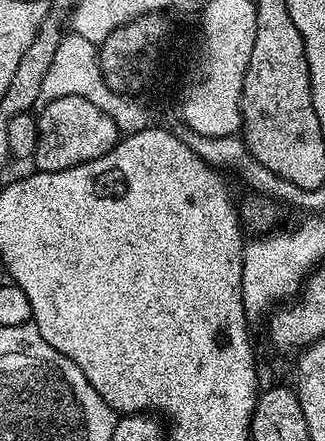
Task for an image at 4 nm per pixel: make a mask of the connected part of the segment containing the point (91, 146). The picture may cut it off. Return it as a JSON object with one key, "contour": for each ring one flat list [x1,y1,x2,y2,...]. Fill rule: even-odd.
{"contour":[[60,97,44,104,37,115,39,141,35,141,35,153,31,163,39,171,62,171,95,157,103,157,118,141,119,132,114,121,103,113,98,106,91,104,84,97]]}

